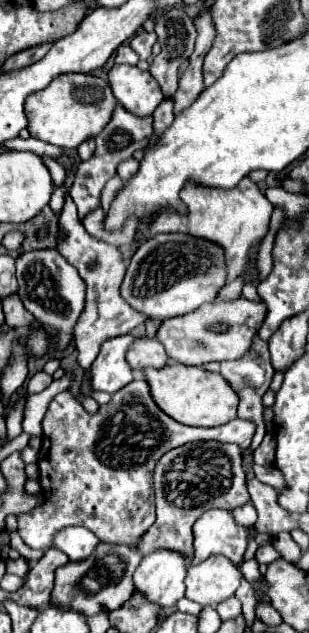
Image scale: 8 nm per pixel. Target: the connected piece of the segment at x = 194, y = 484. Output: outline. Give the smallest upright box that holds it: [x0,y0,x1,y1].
[138,441,250,559]

